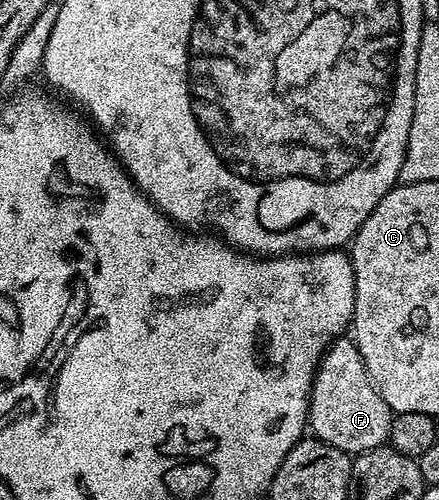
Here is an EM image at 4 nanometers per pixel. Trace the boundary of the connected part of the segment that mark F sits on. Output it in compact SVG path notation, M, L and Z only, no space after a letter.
M343 335L333 341L326 348L326 354L314 372L314 386L310 392L309 432L319 441L357 455L387 444L390 424L394 419L395 414L376 391L353 340Z

